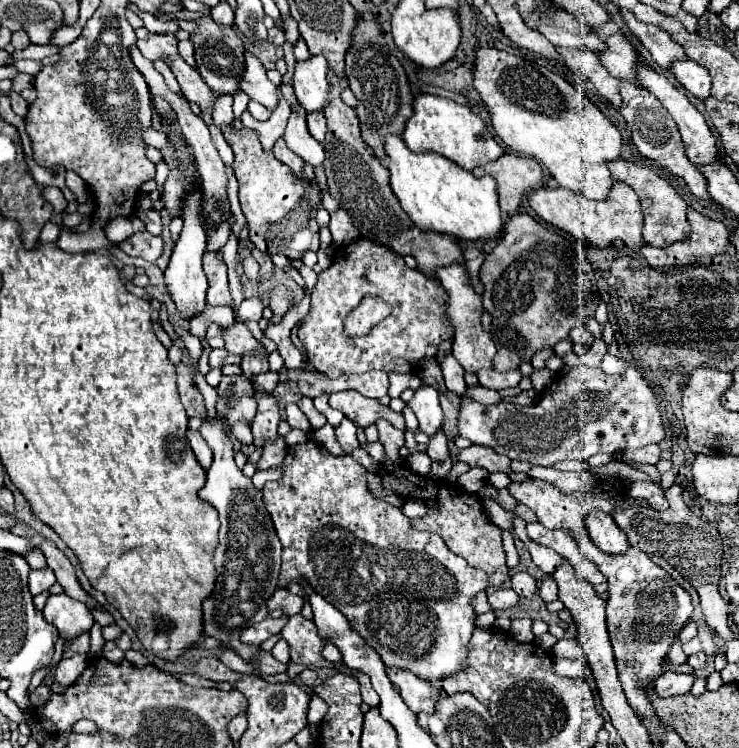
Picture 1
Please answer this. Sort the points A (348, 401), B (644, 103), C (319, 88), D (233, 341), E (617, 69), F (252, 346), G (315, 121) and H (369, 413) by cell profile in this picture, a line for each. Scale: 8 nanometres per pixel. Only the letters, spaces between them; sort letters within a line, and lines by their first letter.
A H
B
C
D F
E
G

